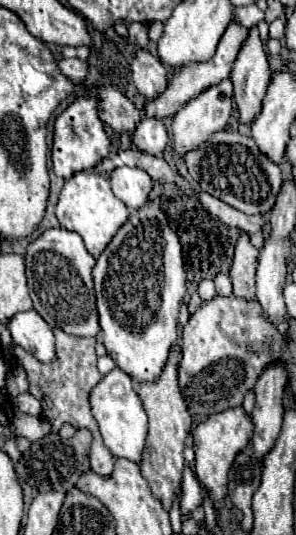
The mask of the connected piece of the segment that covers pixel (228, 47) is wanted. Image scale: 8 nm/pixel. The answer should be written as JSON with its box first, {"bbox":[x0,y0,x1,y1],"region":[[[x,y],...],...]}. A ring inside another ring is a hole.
{"bbox":[142,23,246,119],"region":[[[230,23],[228,29],[224,31],[220,43],[218,43],[218,49],[214,53],[214,57],[210,61],[204,61],[204,63],[186,63],[184,67],[176,69],[172,79],[168,81],[166,89],[158,95],[154,95],[154,99],[146,101],[142,105],[142,111],[146,113],[146,117],[156,117],[156,119],[168,119],[168,117],[174,117],[174,113],[178,111],[178,107],[182,107],[182,103],[186,103],[186,99],[192,99],[194,95],[202,93],[206,87],[212,87],[212,85],[218,85],[220,81],[228,79],[230,71],[232,71],[232,65],[234,65],[234,59],[236,59],[236,53],[242,45],[242,39],[246,39],[246,29],[236,25],[236,23]]]}

